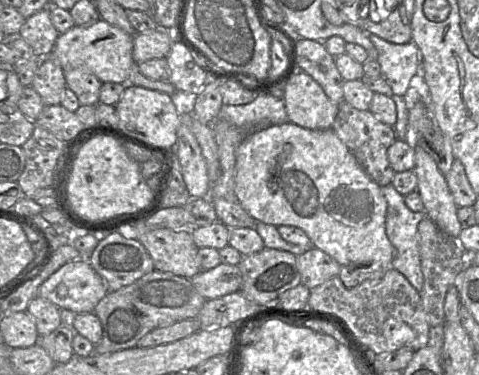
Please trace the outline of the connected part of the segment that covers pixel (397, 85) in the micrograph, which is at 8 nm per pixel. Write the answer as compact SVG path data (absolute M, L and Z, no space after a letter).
M369 31L365 34L377 50L376 60L381 67L381 76L387 80L394 95L404 97L414 75L421 72L419 48L413 41L397 44Z

